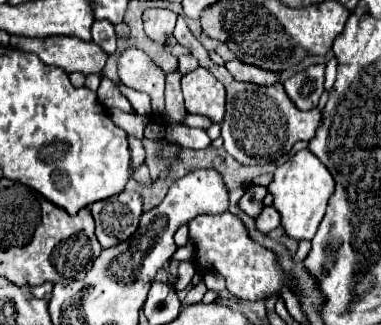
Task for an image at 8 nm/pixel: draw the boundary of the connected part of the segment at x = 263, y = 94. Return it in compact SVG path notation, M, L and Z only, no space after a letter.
M183 17L177 19L177 27L173 37L179 45L187 47L199 61L201 67L209 69L227 89L227 111L221 125L221 137L225 141L225 151L243 165L267 165L275 159L287 155L297 141L311 141L321 121L321 111L299 111L289 99L281 83L273 83L271 87L255 87L253 83L241 83L231 77L225 65L215 65L209 59L205 47L193 37Z

